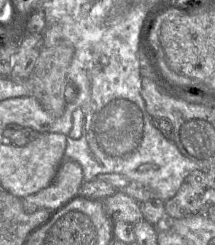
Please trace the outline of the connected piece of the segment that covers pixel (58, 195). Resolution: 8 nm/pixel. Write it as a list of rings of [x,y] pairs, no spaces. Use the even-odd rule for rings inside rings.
[[[63,160],[54,181],[37,193],[22,199],[22,206],[26,213],[33,213],[38,209],[52,209],[74,195],[83,184],[83,170],[74,160]]]

